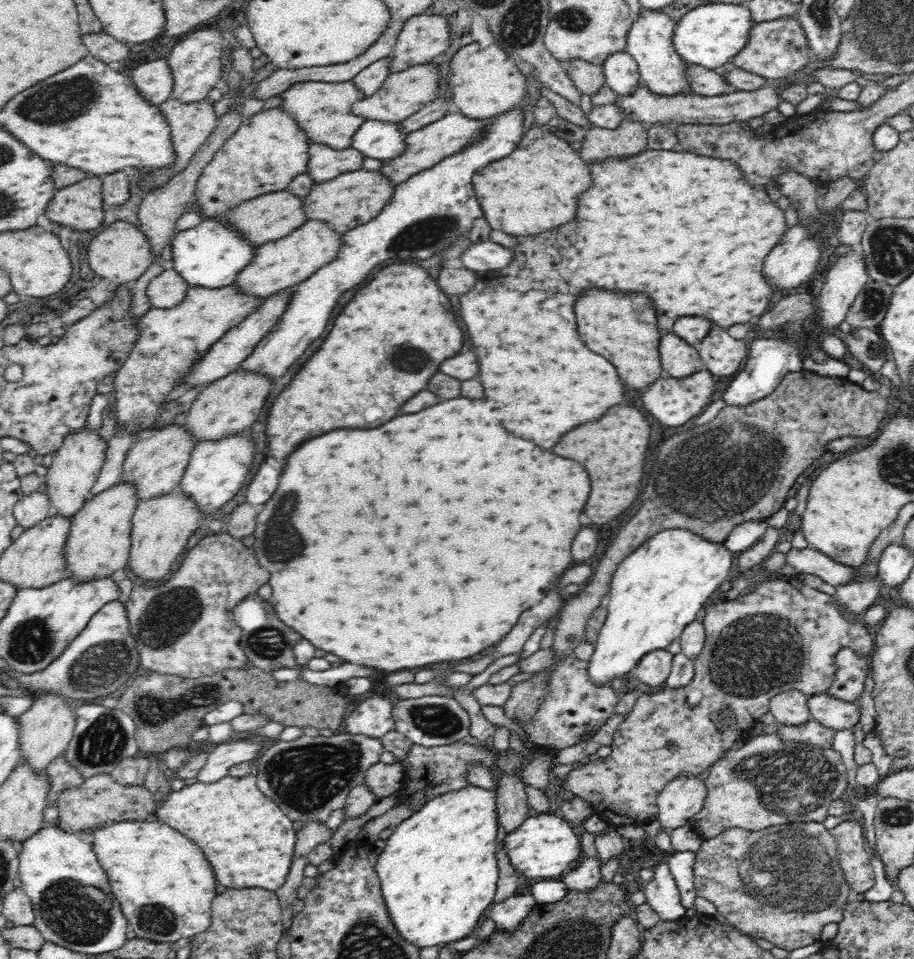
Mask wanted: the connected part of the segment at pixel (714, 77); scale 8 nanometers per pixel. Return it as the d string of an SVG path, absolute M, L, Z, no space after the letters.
M689 63L687 66L689 87L697 95L716 96L732 92L727 80L715 70Z

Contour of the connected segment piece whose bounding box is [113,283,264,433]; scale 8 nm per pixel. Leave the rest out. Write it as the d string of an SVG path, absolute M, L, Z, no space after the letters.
M237 284L222 288L192 287L183 303L172 308L152 307L139 318L139 339L124 364L117 370L114 390L118 407L117 422L134 429L154 424L168 392L176 388L180 376L232 327L255 313L264 298L252 296Z

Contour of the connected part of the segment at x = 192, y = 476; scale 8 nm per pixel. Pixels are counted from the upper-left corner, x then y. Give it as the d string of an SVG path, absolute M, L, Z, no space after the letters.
M236 432L218 440L199 441L192 451L186 474L178 488L182 489L188 497L192 497L201 511L209 516L232 500L244 486L255 459L255 451L256 444L251 434L243 436Z

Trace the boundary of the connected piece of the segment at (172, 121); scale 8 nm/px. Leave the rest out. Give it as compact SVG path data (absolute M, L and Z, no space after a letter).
M170 98L166 102L159 104L161 112L163 112L166 121L168 121L168 125L170 125L172 144L174 145L177 157L175 158L173 167L154 169L150 172L150 175L145 180L145 184L149 186L147 192L160 187L162 182L166 182L166 178L160 176L172 176L172 174L184 170L188 166L190 159L195 155L197 148L201 147L207 141L207 138L212 134L214 128L216 128L217 122L219 122L213 104L214 102L209 101L207 98L191 103Z

